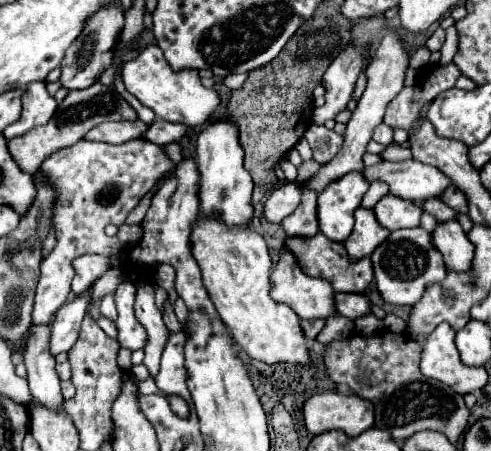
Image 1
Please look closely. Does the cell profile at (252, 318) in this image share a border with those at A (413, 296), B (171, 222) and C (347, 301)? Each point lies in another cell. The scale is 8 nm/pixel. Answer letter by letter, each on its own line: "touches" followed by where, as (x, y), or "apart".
A: apart
B: touches (201, 272)
C: apart

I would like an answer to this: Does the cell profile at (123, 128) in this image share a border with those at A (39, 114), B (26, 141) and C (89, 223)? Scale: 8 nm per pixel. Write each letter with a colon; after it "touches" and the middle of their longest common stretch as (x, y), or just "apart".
A: apart
B: touches (108, 121)
C: touches (113, 143)

